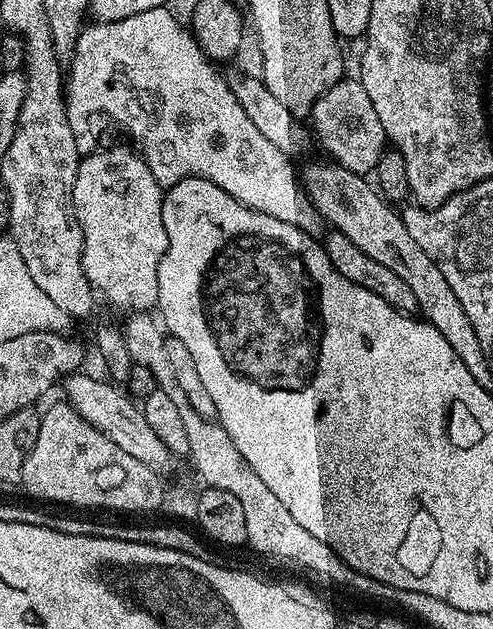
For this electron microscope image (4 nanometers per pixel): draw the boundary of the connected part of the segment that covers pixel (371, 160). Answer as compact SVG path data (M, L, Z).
M346 77L324 93L312 107L310 121L314 123L312 129L317 142L341 167L363 176L375 170L378 157L386 149L387 135L365 87L357 78Z

